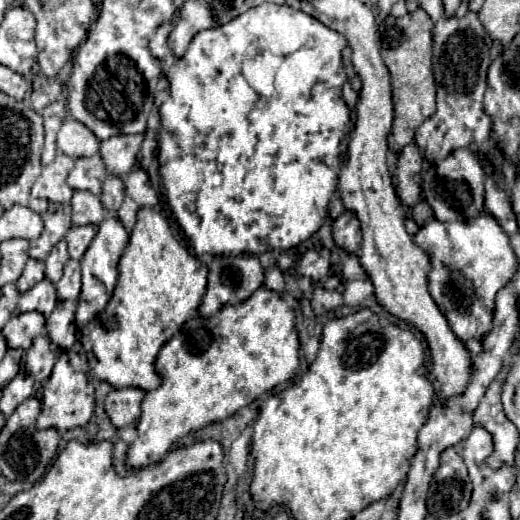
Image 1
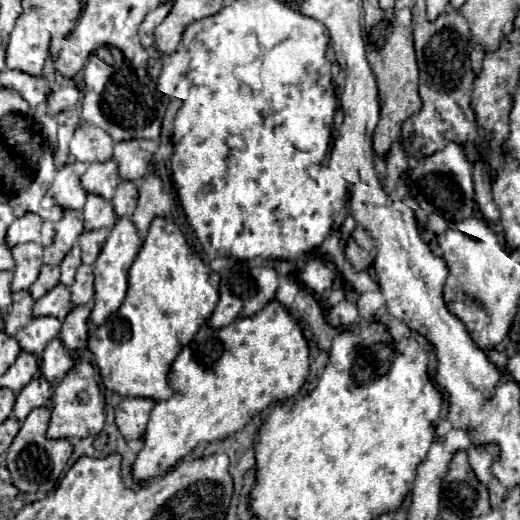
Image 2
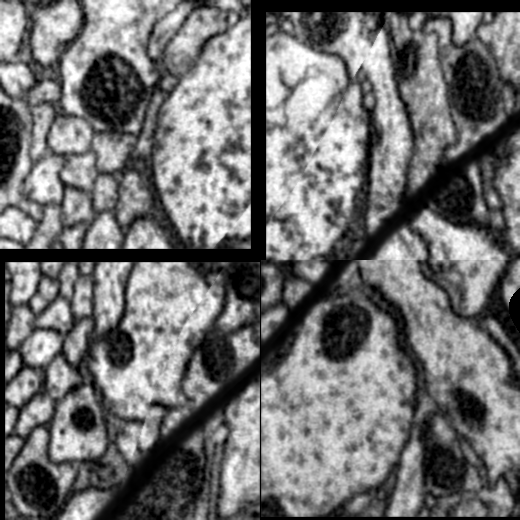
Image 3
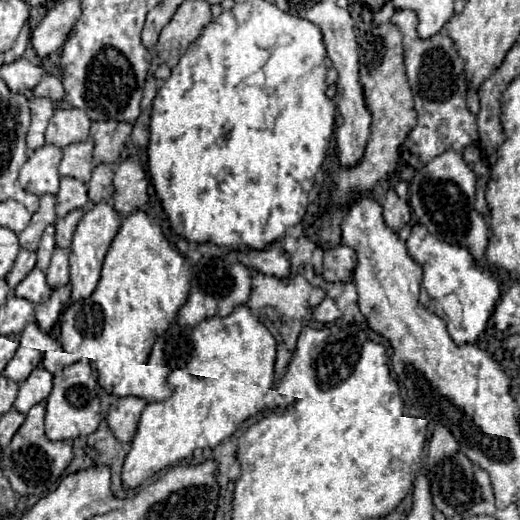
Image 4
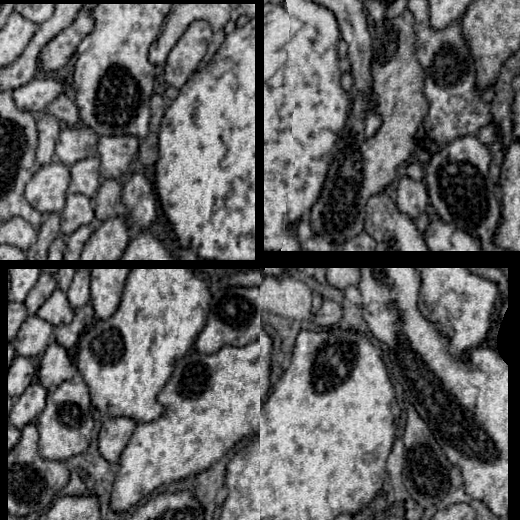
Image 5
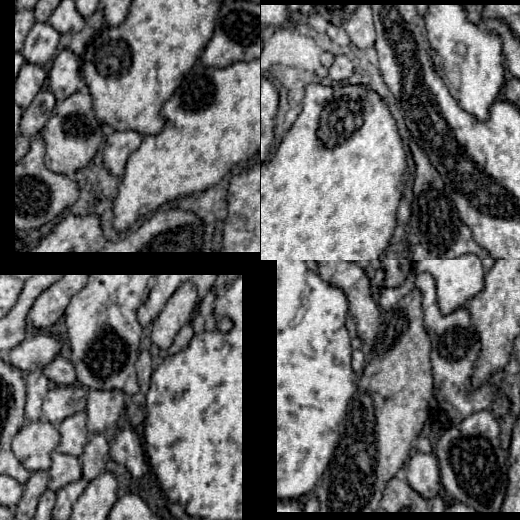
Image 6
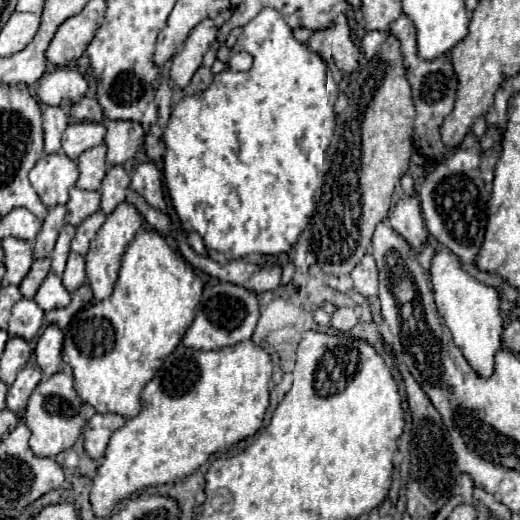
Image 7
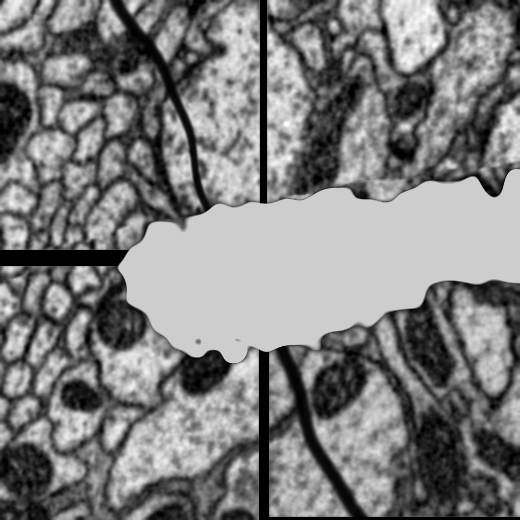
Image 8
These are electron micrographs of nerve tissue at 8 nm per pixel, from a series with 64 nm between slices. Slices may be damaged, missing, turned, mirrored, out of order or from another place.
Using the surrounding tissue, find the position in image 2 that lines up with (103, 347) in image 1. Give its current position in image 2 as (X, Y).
(116, 355)

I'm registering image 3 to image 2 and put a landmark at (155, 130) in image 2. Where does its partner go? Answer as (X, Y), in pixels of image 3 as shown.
(135, 127)

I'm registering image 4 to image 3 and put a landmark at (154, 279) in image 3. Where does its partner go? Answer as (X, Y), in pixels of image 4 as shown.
(131, 255)

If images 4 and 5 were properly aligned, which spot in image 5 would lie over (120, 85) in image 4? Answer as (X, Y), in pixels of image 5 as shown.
(127, 104)

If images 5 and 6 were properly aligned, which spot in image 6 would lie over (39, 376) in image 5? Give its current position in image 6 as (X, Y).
(47, 86)

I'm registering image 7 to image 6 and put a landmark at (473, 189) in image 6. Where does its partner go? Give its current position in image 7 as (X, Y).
(474, 434)

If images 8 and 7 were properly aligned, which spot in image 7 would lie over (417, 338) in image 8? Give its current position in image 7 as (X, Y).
(408, 327)

